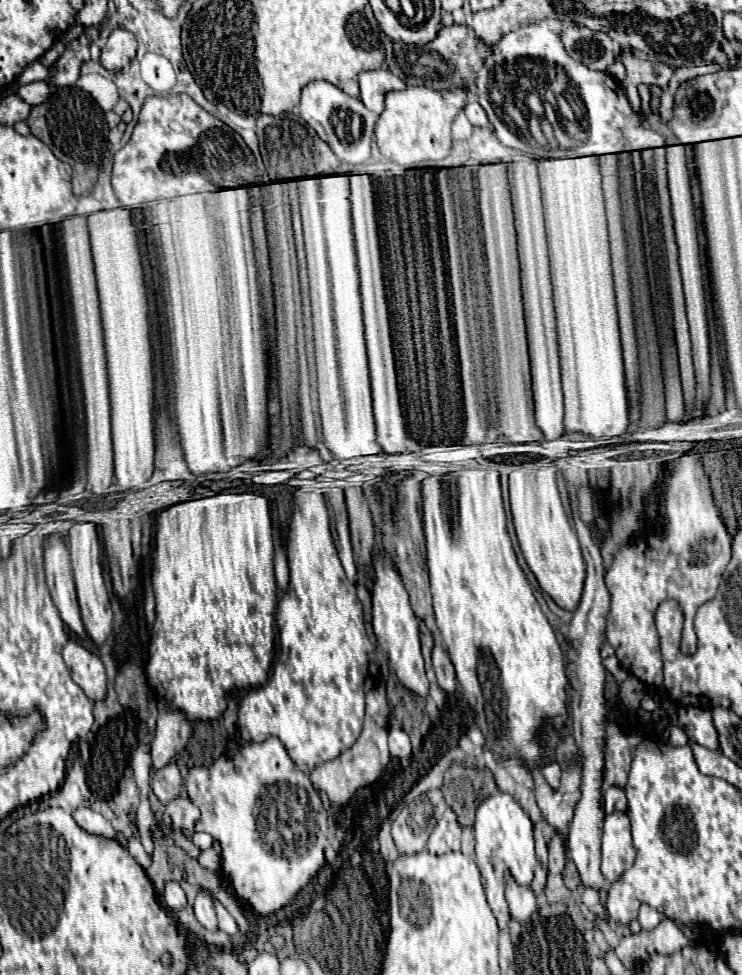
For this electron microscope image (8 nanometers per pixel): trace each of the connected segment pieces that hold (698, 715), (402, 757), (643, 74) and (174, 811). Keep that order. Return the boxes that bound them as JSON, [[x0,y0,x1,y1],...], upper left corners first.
[[678,706,718,750],[388,726,412,769],[622,54,674,110],[166,794,200,830]]

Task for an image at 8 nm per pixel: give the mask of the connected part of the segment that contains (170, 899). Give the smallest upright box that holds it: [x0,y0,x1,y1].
[164,880,186,912]

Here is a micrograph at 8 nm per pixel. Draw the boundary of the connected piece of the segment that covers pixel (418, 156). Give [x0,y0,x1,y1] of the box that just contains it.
[374,86,466,164]

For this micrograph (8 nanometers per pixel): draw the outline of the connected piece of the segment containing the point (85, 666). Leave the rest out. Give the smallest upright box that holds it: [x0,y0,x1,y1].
[62,640,106,700]

